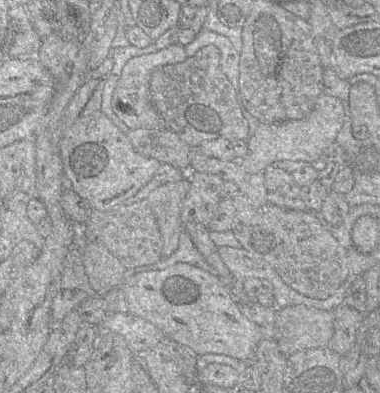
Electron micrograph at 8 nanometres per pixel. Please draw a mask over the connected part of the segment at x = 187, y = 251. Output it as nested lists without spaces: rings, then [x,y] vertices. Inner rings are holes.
[[[186,230],[181,232],[178,248],[172,255],[167,258],[162,258],[155,264],[125,269],[125,272],[128,272],[132,269],[134,270],[134,273],[162,270],[177,263],[191,264],[195,267],[205,270],[212,275],[218,276],[218,271],[209,263],[207,263],[205,258],[195,247],[189,233]]]

